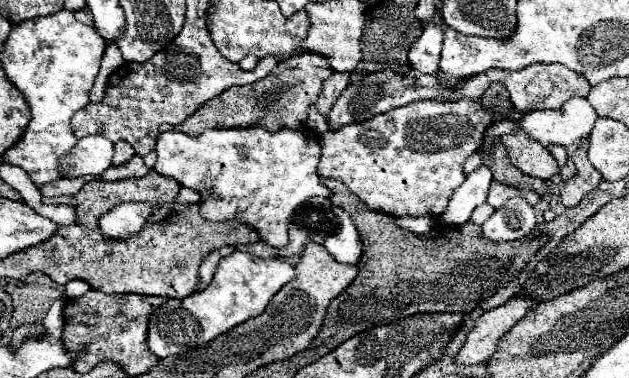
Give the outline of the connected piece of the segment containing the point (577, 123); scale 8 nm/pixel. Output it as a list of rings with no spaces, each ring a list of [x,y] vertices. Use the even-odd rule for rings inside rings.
[[[571,98],[569,102],[565,102],[565,106],[561,106],[559,110],[541,110],[541,112],[527,112],[525,116],[521,116],[521,120],[499,120],[495,126],[491,126],[484,133],[485,146],[491,148],[488,144],[488,137],[491,140],[509,134],[509,132],[525,132],[527,136],[533,136],[533,140],[541,142],[543,146],[551,146],[551,144],[561,144],[561,146],[571,146],[573,142],[577,142],[579,138],[589,136],[593,124],[597,120],[597,112],[591,108],[591,104],[585,98]]]

